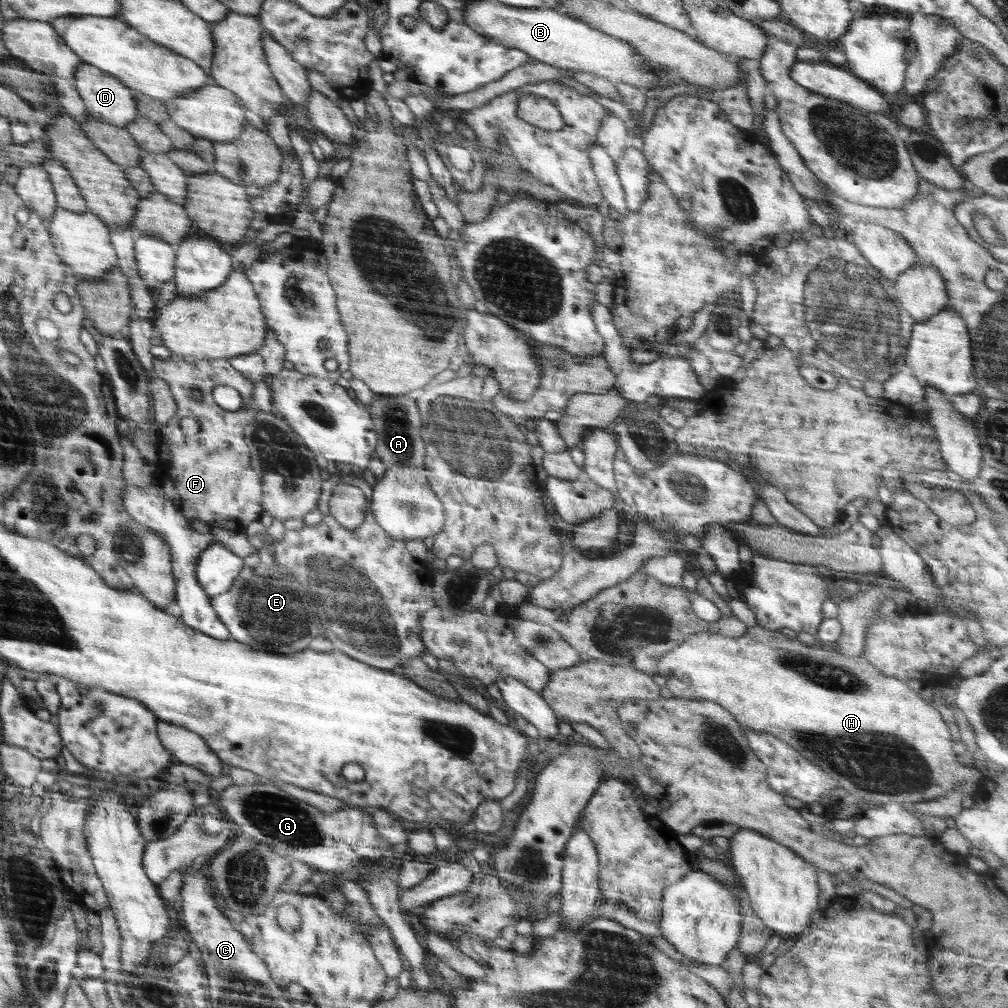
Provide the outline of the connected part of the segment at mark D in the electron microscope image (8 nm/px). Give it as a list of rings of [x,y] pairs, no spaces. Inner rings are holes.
[[[86,63],[78,68],[78,73],[74,74],[74,86],[84,102],[87,113],[100,122],[125,128],[139,116],[134,91],[130,87],[126,88],[114,75],[99,70],[93,65]]]

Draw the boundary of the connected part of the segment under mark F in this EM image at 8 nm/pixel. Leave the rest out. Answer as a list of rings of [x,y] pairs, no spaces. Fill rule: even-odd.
[[[172,354],[166,359],[155,358],[153,376],[164,379],[170,387],[170,392],[177,404],[176,414],[170,419],[169,424],[162,425],[158,430],[156,475],[162,480],[165,496],[174,504],[175,510],[184,517],[214,524],[216,527],[229,529],[236,532],[245,532],[250,523],[259,521],[264,513],[262,506],[262,480],[250,466],[250,454],[245,441],[244,429],[252,419],[259,414],[259,407],[254,403],[254,382],[244,378],[238,370],[234,370],[230,359],[216,358],[212,360],[194,359],[192,357]],[[216,386],[234,387],[242,398],[240,410],[230,412],[220,408],[213,397]],[[192,389],[202,391],[201,399],[195,399]],[[182,418],[192,418],[200,426],[198,433],[190,435],[180,428]]]

